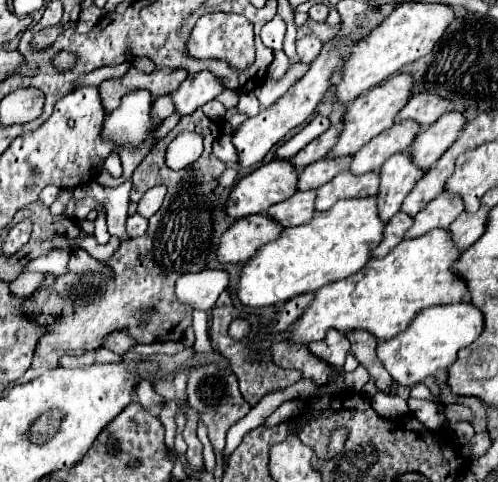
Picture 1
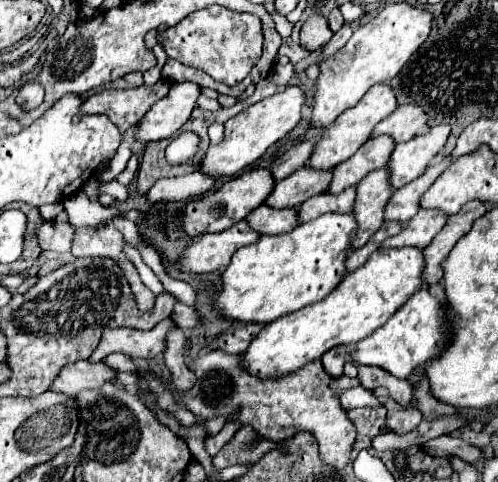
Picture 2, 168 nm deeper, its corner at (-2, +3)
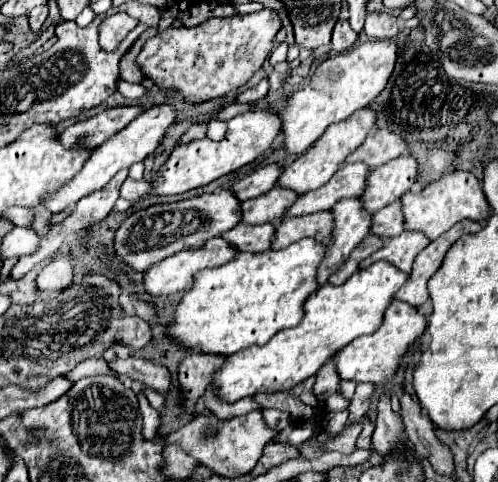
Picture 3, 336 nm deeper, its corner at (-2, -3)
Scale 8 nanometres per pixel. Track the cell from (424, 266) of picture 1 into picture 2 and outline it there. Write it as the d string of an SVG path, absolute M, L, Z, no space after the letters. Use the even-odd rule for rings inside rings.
M406 246L376 250L364 266L346 274L342 286L338 286L330 298L322 298L322 302L314 302L312 306L304 306L270 322L242 354L244 368L258 378L286 376L288 372L320 358L334 346L360 342L362 338L374 334L378 326L384 326L384 322L392 318L396 310L412 298L412 294L428 286L424 282L424 268L426 260L422 248Z

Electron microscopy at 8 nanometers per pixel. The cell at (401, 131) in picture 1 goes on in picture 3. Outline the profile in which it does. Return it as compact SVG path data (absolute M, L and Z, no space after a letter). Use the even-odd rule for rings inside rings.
M354 162L354 164L340 166L338 172L324 186L300 196L286 210L284 218L306 216L306 214L330 210L342 198L358 198L362 194L362 188L366 186L366 176L368 176L366 164Z

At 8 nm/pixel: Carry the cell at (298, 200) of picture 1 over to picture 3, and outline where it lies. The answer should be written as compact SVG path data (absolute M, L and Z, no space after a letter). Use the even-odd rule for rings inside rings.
M238 224L232 230L220 234L236 252L252 252L260 254L270 250L274 238L274 224Z

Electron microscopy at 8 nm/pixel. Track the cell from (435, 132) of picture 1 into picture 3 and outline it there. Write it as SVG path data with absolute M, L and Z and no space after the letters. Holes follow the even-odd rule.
M412 156L398 158L382 168L376 168L366 178L366 188L362 194L362 206L366 212L374 214L380 208L398 200L416 182L416 160Z

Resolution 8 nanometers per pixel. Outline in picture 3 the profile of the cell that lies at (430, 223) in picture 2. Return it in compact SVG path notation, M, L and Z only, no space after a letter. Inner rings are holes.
M402 232L400 236L384 240L384 246L372 256L368 256L366 260L362 260L358 268L362 270L362 268L372 266L378 260L384 260L396 266L398 270L410 274L414 258L418 256L418 252L422 252L428 246L428 242L430 240L426 240L426 236L418 236L418 232Z

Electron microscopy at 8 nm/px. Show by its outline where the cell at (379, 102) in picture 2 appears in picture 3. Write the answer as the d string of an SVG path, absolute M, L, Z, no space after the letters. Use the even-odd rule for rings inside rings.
M366 108L358 110L354 116L332 124L304 154L300 154L290 166L286 166L278 178L278 186L286 188L286 190L294 190L298 196L316 190L320 186L324 186L332 174L338 170L338 166L342 164L342 160L354 152L362 140L368 136L368 132L374 128L374 116L370 116L370 112L366 112Z

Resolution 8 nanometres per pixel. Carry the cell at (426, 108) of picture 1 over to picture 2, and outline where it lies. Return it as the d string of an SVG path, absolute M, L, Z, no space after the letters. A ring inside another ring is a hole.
M402 104L388 118L384 118L372 136L390 134L396 142L406 142L428 126L428 114L418 104Z

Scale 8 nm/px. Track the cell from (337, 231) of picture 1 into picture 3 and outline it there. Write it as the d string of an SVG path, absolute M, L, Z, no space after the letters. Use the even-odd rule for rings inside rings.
M304 238L278 252L268 250L258 256L242 252L220 268L198 272L194 276L192 288L186 290L182 300L178 302L170 328L166 330L166 336L178 342L180 348L184 350L198 348L204 354L218 354L218 356L230 356L248 346L264 346L278 330L292 328L302 320L302 304L306 302L306 296L310 296L310 292L318 288L316 270L322 260L324 248L326 242L314 242L310 238Z

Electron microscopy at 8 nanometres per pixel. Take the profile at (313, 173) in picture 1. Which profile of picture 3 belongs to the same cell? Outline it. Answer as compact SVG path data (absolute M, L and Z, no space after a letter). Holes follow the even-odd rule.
M272 188L270 192L242 202L242 222L244 224L262 224L262 222L280 222L286 208L298 198L296 192L284 188Z

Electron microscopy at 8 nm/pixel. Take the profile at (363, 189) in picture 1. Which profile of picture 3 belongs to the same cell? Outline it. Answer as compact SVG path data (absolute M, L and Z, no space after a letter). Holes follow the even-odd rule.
M330 210L300 218L284 218L282 224L276 226L272 250L282 250L302 238L314 238L316 242L326 240L330 236L330 228L332 228Z

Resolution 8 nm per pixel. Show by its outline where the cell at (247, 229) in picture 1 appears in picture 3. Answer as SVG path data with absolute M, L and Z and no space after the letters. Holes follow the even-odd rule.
M214 238L206 246L202 246L202 248L178 252L174 256L164 258L158 264L154 264L150 270L146 270L146 274L144 274L144 292L150 294L150 296L168 296L168 294L184 292L194 282L192 276L196 272L200 272L204 268L218 268L218 266L230 262L232 258L234 258L234 248L230 248L230 244L226 244L222 238Z

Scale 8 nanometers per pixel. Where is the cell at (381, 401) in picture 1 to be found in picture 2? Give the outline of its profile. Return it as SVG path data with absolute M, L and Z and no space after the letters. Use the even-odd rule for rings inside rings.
M358 386L354 390L348 390L340 396L340 404L344 410L350 410L350 408L360 408L360 406L384 406L372 390L366 390L364 386Z

